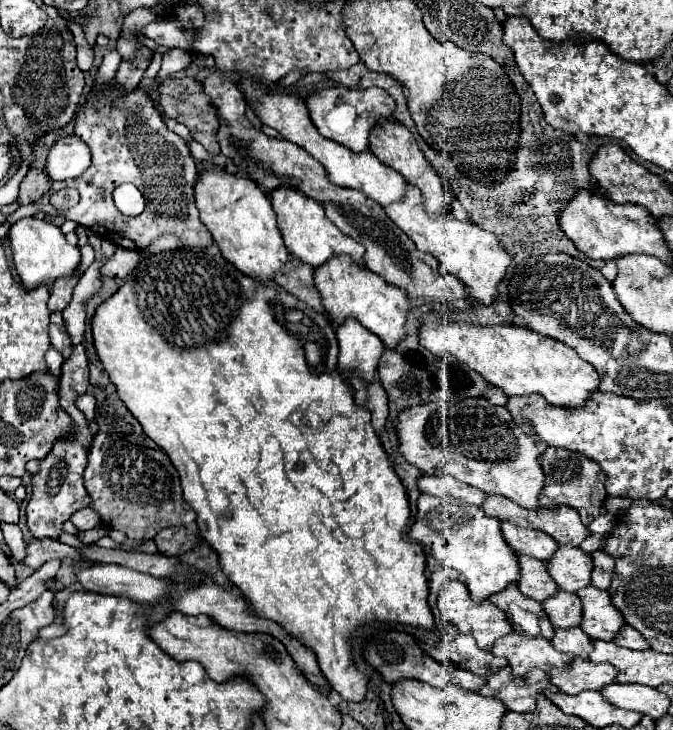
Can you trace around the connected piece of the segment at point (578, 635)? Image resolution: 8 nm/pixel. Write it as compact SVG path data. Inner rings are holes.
M580 627L556 629L556 635L552 639L552 645L560 653L572 653L572 655L582 657L582 659L588 659L590 649L594 649L592 639L586 637L586 633L582 633Z

